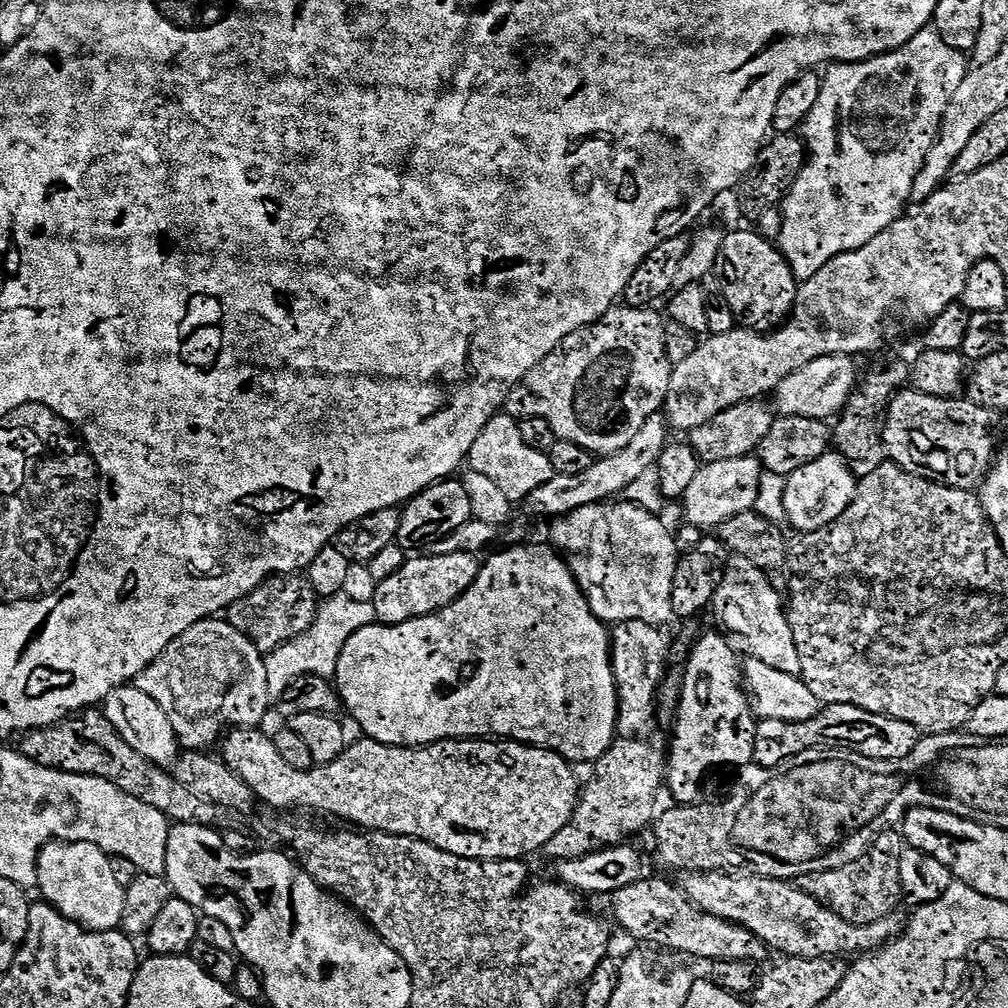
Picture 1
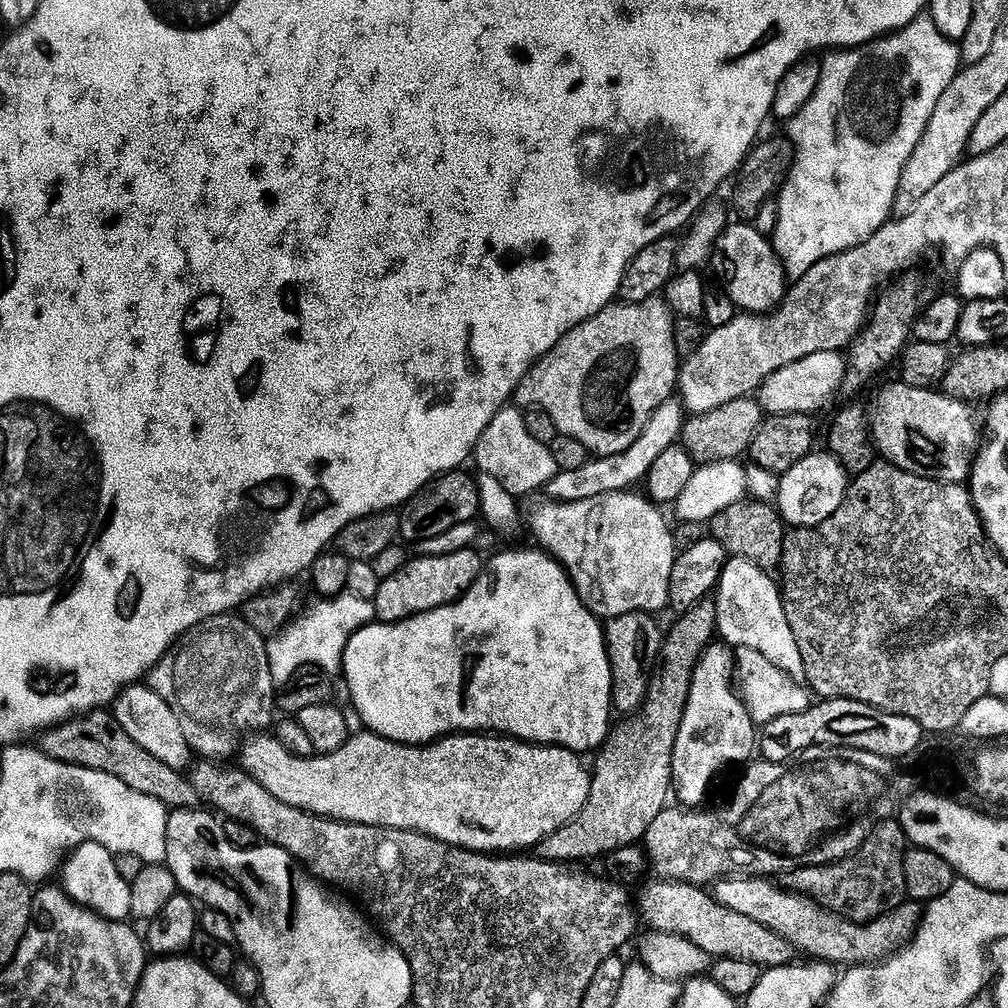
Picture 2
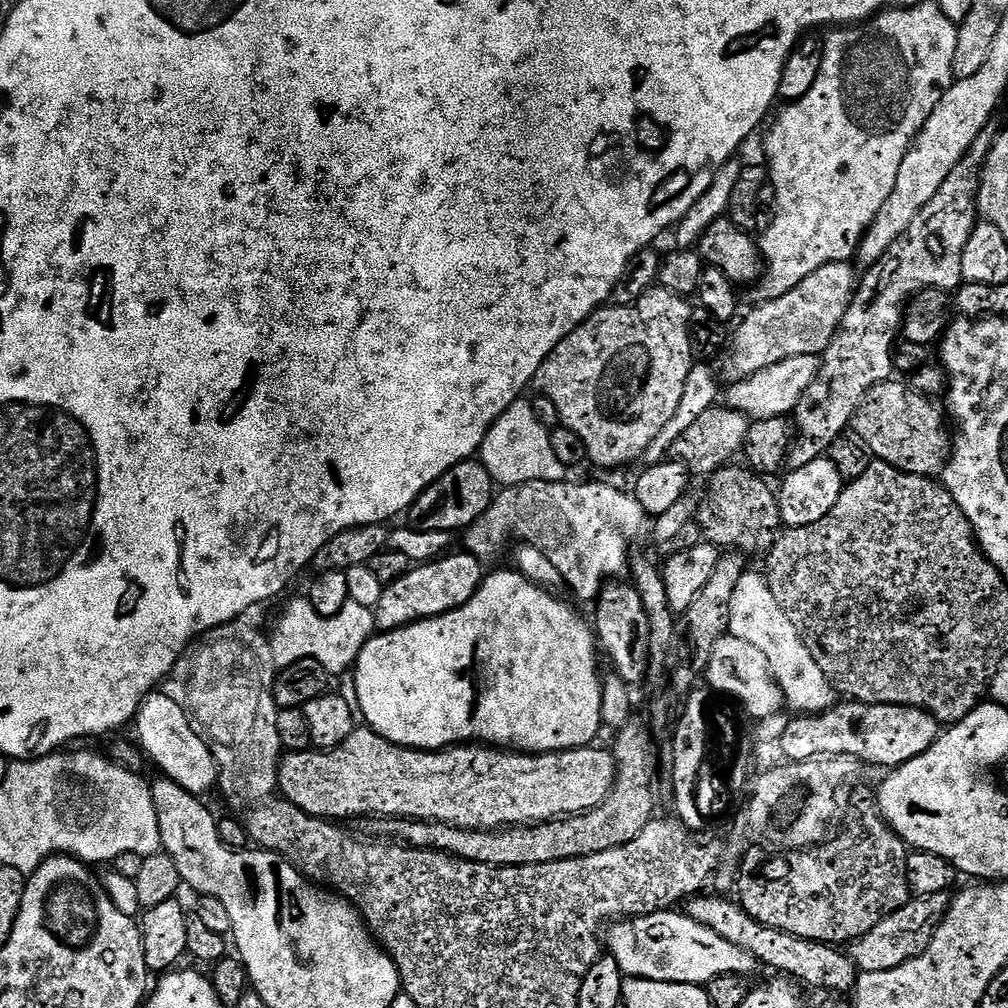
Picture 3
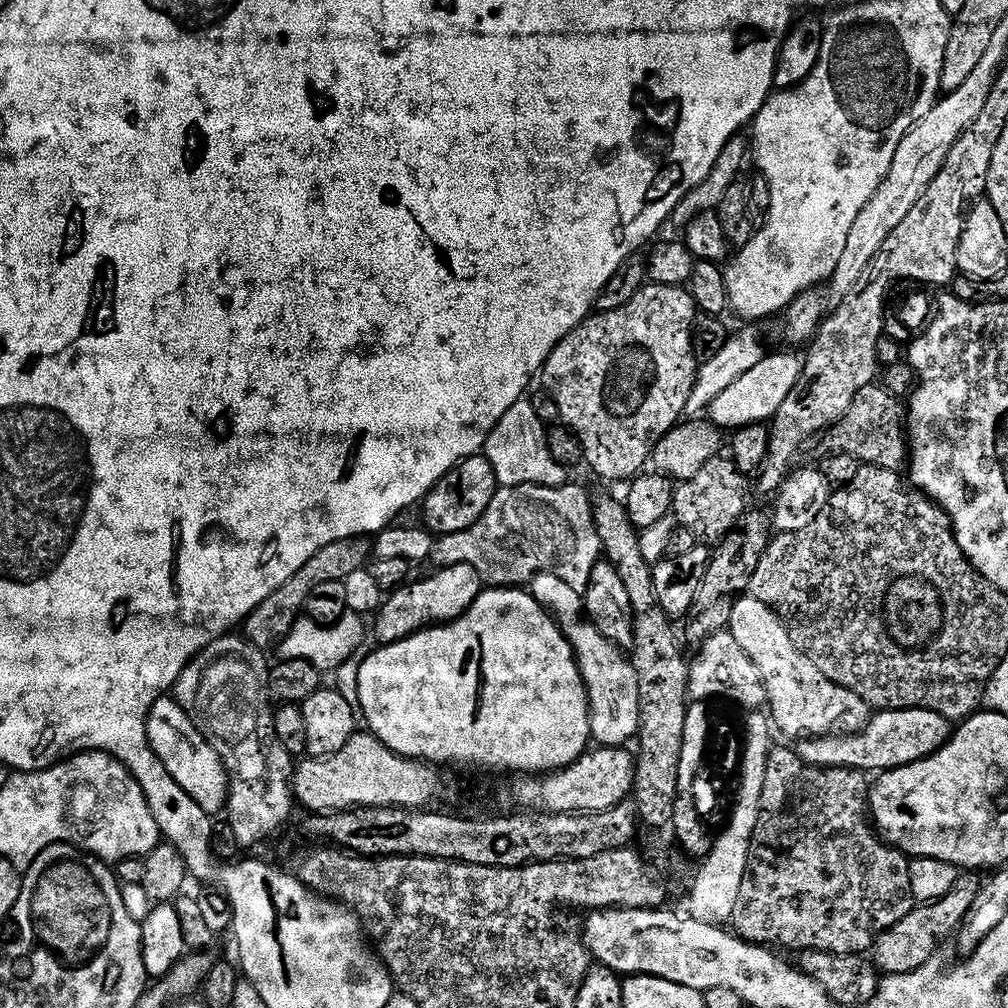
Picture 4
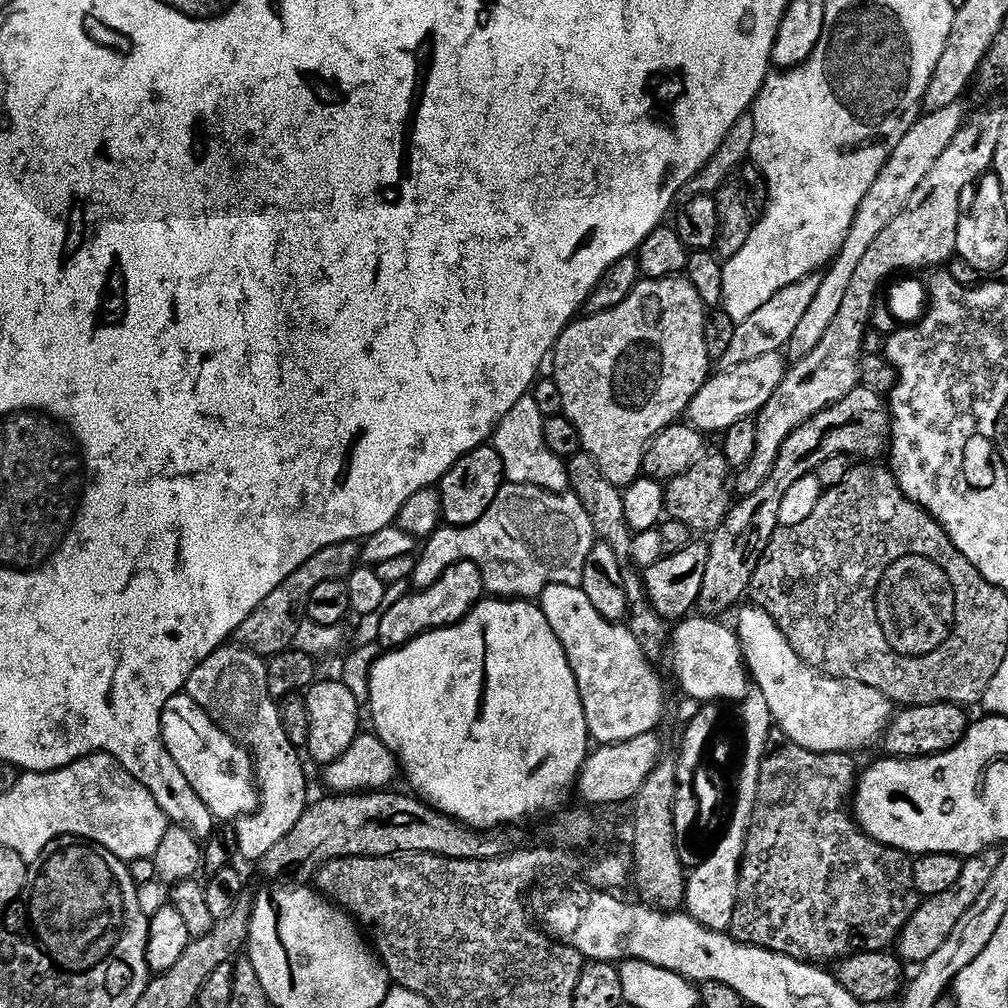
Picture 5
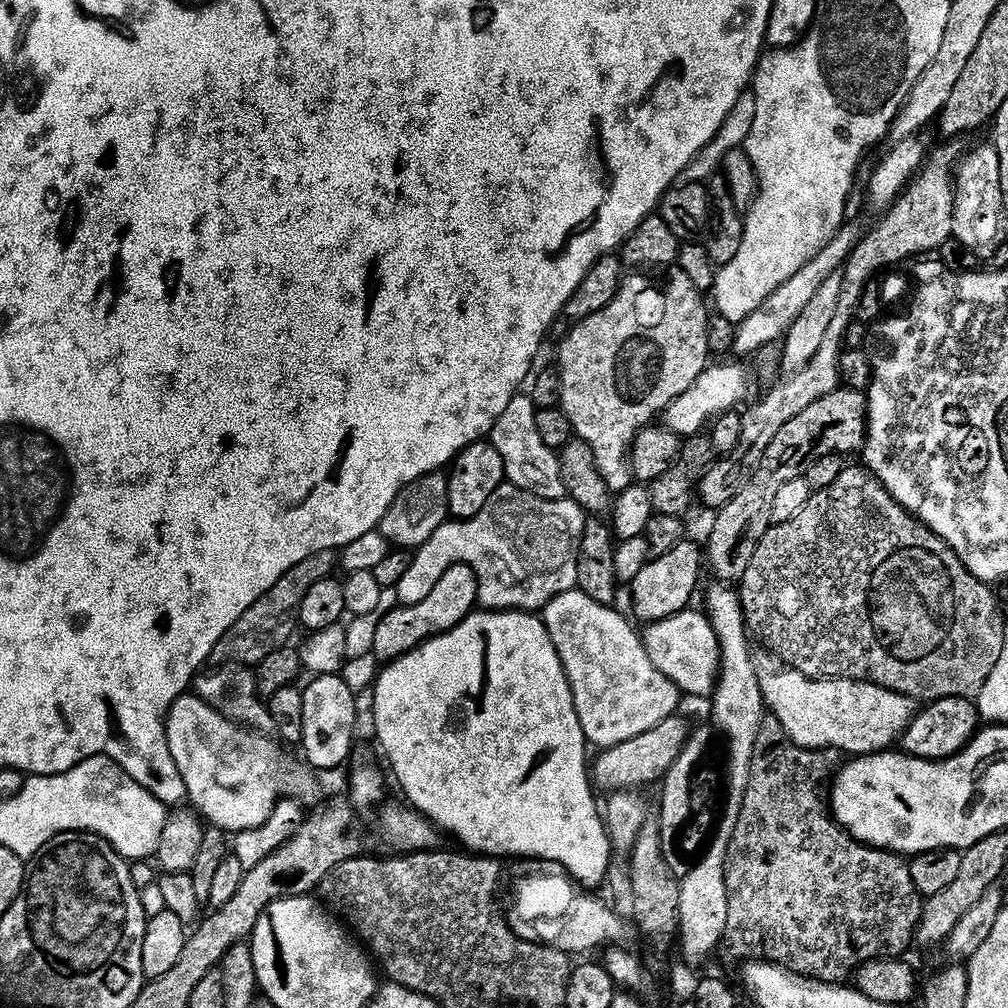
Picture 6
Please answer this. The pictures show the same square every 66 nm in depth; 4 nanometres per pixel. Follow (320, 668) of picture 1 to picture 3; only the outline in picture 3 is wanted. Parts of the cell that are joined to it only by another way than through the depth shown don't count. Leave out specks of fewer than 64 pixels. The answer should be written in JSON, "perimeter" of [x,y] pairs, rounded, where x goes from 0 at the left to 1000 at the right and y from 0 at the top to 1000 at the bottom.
{"perimeter":[[[298,591],[287,597],[280,615],[269,628],[269,649],[275,664],[281,665],[294,660],[298,655],[313,655],[327,671],[339,669],[352,660],[355,649],[363,636],[373,627],[373,613],[370,604],[346,594],[333,610],[321,611],[314,608],[305,595]]]}

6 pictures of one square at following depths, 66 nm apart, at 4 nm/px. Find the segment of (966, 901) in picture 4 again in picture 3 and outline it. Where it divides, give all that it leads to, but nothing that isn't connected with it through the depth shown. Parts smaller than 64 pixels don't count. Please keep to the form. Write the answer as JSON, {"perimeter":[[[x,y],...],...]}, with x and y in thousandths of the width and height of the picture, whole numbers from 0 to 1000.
{"perimeter":[[[941,886],[923,887],[902,892],[899,899],[887,903],[887,907],[876,909],[859,928],[844,934],[843,949],[853,964],[878,964],[887,962],[907,950],[911,950],[923,938],[933,912],[940,905]]]}

